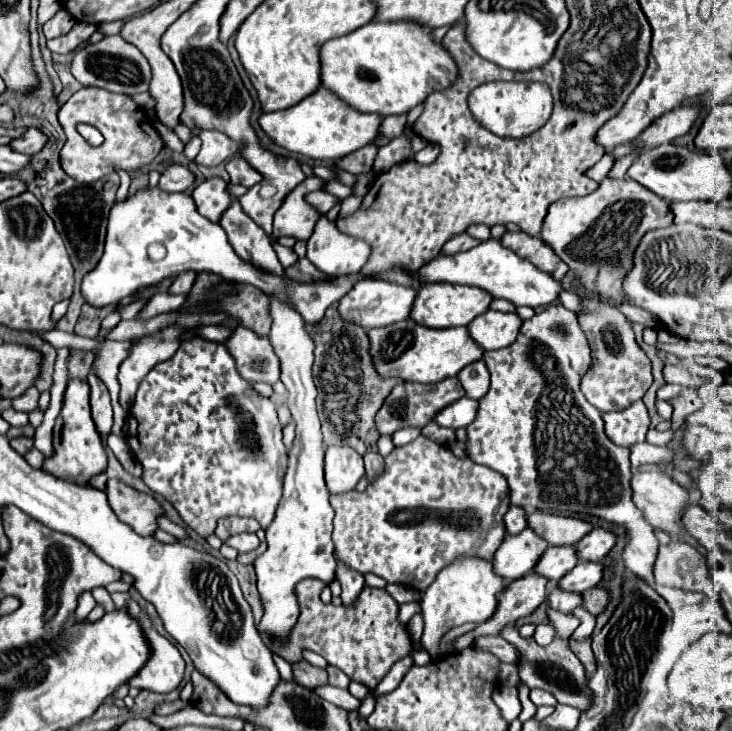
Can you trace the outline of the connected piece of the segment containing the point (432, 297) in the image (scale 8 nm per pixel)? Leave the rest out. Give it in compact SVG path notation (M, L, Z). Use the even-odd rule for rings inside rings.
M429 283L423 285L417 291L417 299L411 309L411 319L425 325L425 327L435 327L435 329L445 329L445 327L459 327L459 325L469 325L477 315L483 315L493 297L487 291L481 291L479 287L469 287L469 285L451 285L451 283Z

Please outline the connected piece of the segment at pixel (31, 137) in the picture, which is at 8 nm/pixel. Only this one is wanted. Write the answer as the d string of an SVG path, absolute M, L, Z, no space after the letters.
M29 127L21 137L13 139L11 145L13 145L13 149L17 149L19 153L35 155L37 151L41 151L41 149L47 145L47 141L49 141L49 137L47 137L41 129L37 129L37 127Z

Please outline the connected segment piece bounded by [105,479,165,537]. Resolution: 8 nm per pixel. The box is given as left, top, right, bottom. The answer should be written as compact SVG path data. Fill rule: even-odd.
M109 479L105 491L119 521L127 523L137 535L151 537L159 529L157 517L165 515L165 509L153 495L137 491L119 479Z

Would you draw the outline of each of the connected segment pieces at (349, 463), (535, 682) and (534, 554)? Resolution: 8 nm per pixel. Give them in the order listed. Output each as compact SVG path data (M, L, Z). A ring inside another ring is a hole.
M333 445L325 453L325 483L333 493L351 491L365 475L363 457L345 445Z
M505 627L501 637L505 641L513 643L513 647L521 649L521 663L517 663L517 671L519 671L519 679L529 689L535 689L535 687L545 689L545 691L549 691L557 699L557 703L577 707L579 711L587 711L591 707L593 693L589 691L585 669L583 669L581 661L575 657L575 653L569 649L567 639L557 639L557 641L553 641L547 647L539 647L533 639L521 637L515 627Z
M529 527L517 535L505 535L493 557L495 573L507 581L527 575L537 565L537 559L541 559L545 553L545 547L549 547L549 543L545 543L545 539L541 539Z

